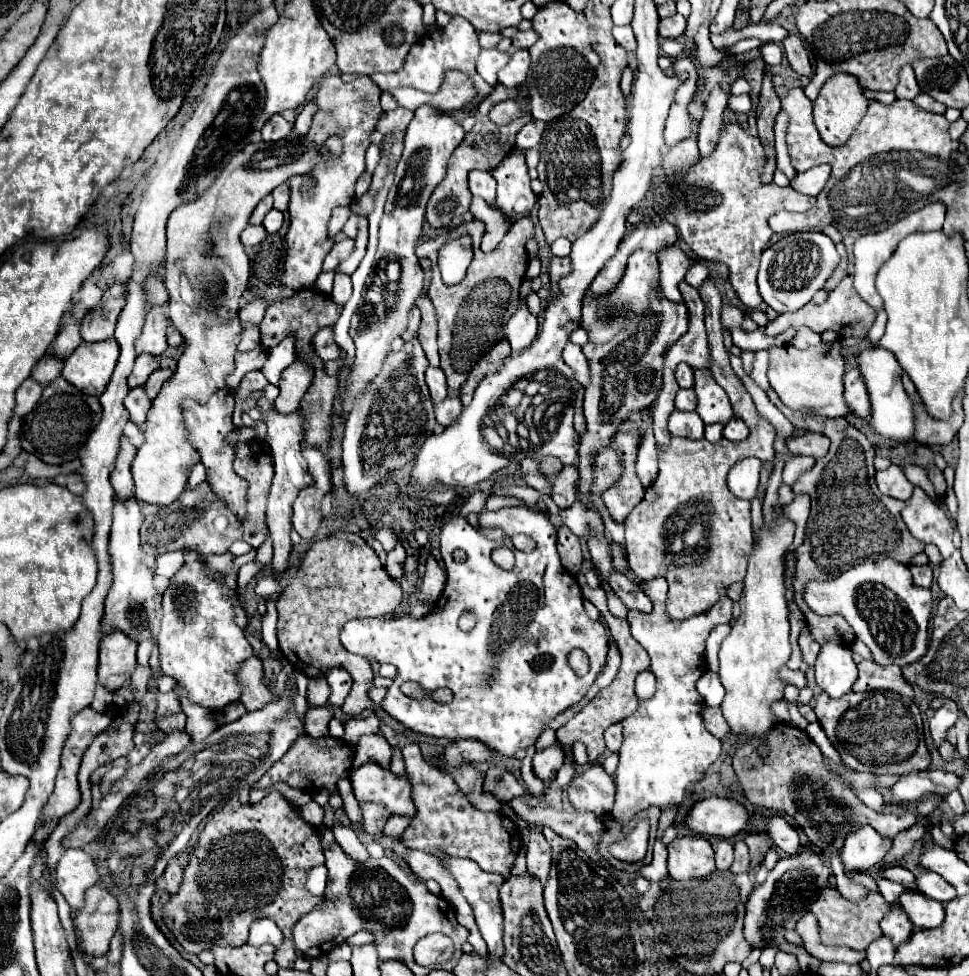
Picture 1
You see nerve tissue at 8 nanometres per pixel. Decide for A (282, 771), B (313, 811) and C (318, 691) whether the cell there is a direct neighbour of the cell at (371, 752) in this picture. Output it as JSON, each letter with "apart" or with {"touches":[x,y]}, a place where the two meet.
{"A":{"touches":[353,758]},"B":"apart","C":"apart"}

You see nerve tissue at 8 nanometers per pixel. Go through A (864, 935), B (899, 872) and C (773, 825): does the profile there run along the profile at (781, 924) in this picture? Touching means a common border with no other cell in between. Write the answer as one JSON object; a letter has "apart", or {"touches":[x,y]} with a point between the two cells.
{"A":{"touches":[817,895]},"B":"apart","C":{"touches":[791,854]}}

